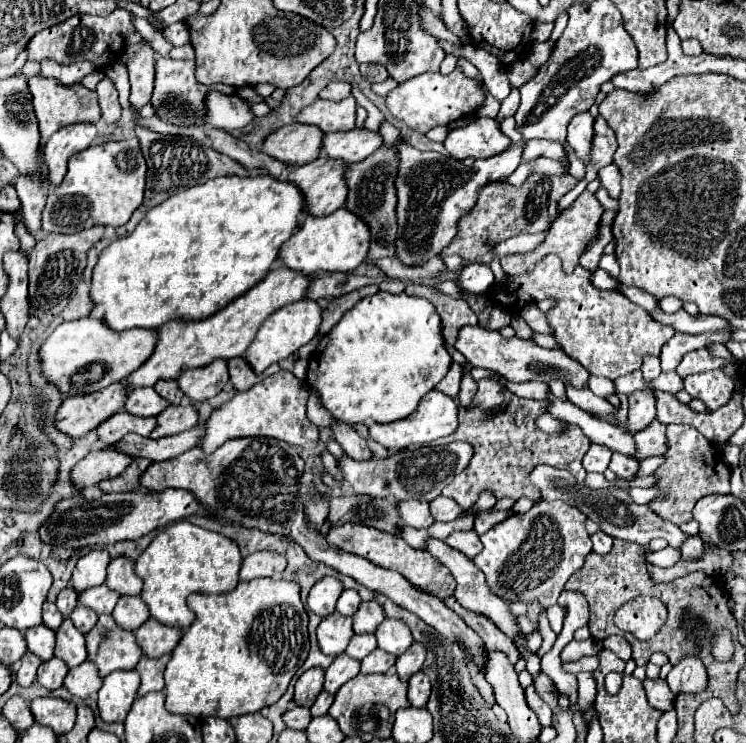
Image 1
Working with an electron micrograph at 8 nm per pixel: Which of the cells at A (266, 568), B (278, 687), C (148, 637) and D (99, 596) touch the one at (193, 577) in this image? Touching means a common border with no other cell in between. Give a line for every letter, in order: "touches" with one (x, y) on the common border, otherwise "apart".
A: touches (238, 569)
B: touches (203, 593)
C: touches (165, 624)
D: apart

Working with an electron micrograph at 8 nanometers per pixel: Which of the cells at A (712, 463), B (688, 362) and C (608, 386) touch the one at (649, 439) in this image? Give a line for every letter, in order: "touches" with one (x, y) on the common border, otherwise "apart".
A: touches (665, 441)
B: apart
C: apart

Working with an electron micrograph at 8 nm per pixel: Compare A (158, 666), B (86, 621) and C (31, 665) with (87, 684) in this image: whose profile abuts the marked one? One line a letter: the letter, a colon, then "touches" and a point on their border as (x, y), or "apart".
A: apart
B: apart
C: apart

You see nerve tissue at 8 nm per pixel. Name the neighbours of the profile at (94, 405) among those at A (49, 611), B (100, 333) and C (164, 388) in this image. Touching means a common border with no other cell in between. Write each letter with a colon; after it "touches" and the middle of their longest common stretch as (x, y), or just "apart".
A: apart
B: touches (95, 391)
C: apart

